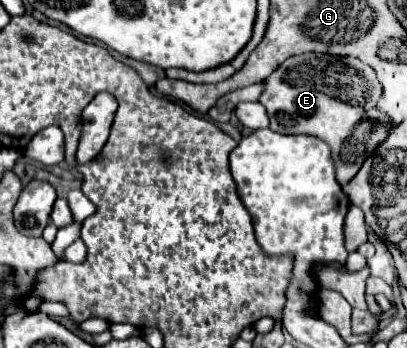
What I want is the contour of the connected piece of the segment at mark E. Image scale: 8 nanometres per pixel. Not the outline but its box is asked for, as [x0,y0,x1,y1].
[259,53,389,187]

